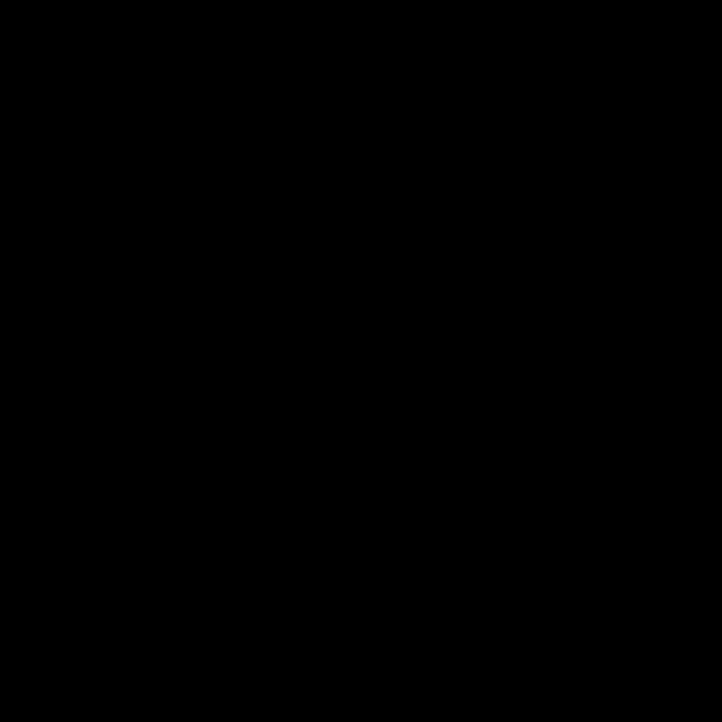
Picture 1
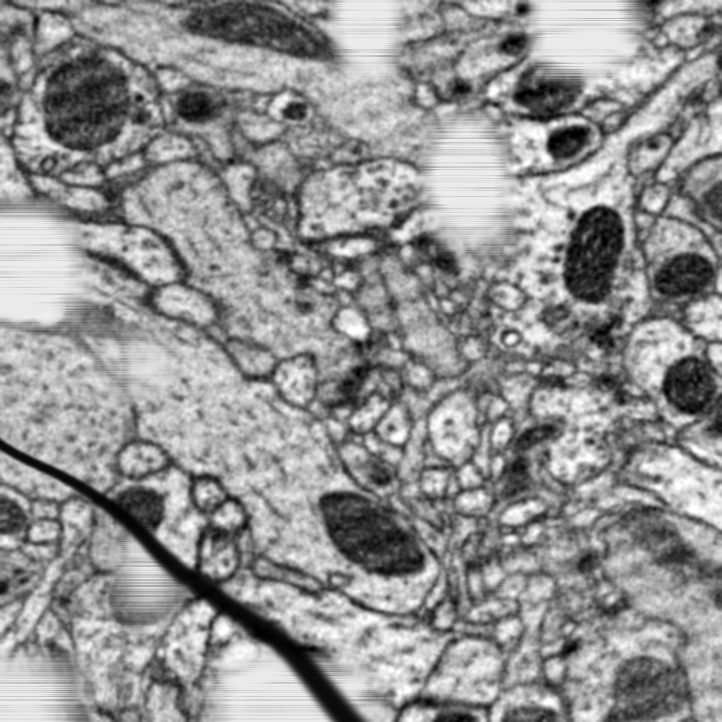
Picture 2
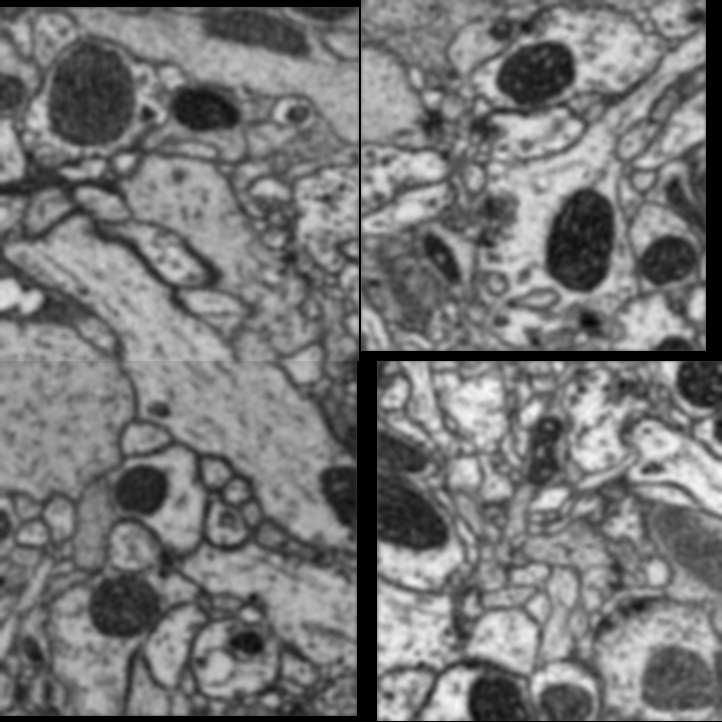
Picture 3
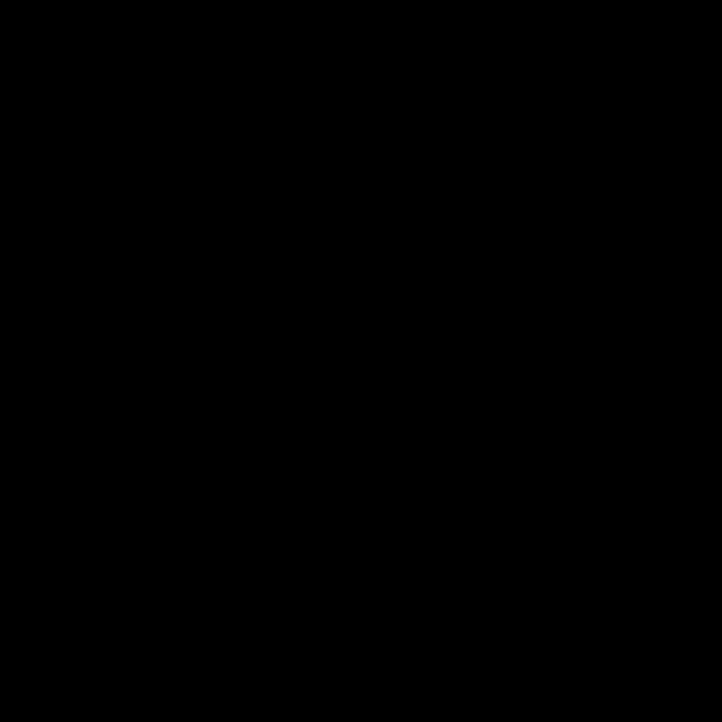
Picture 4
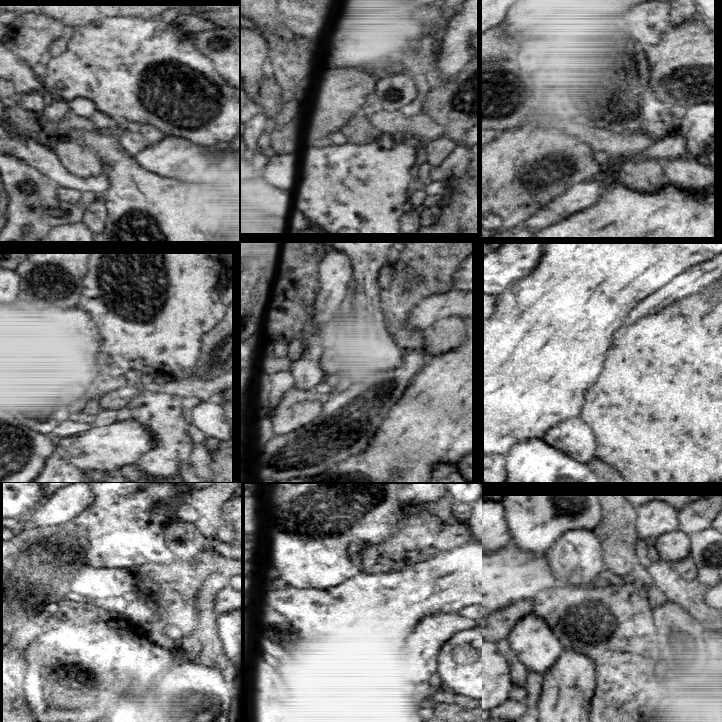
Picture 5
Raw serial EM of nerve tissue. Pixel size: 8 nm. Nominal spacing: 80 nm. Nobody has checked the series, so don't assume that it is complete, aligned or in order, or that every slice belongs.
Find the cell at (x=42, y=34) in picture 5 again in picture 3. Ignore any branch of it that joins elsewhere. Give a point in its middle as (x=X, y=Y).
(x=675, y=19)

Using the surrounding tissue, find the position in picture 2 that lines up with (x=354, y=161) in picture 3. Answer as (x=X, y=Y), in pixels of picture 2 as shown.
(x=354, y=159)

